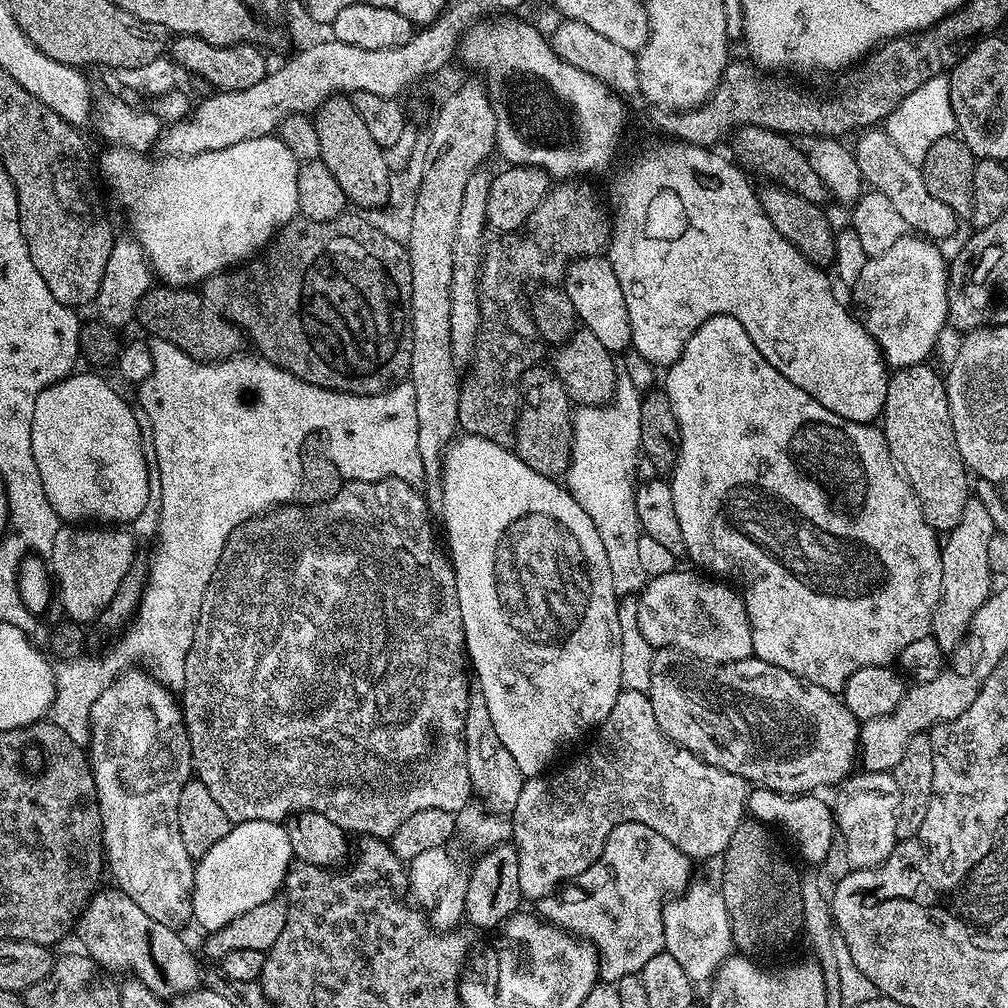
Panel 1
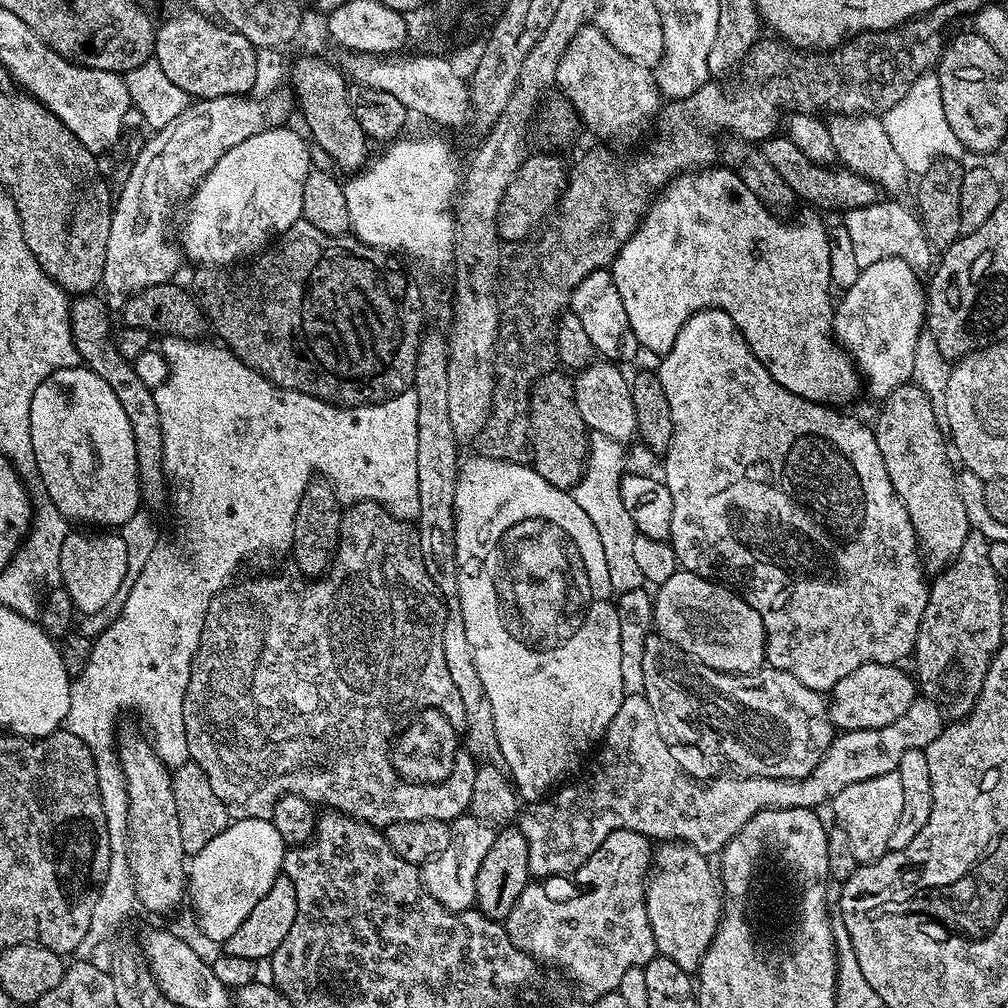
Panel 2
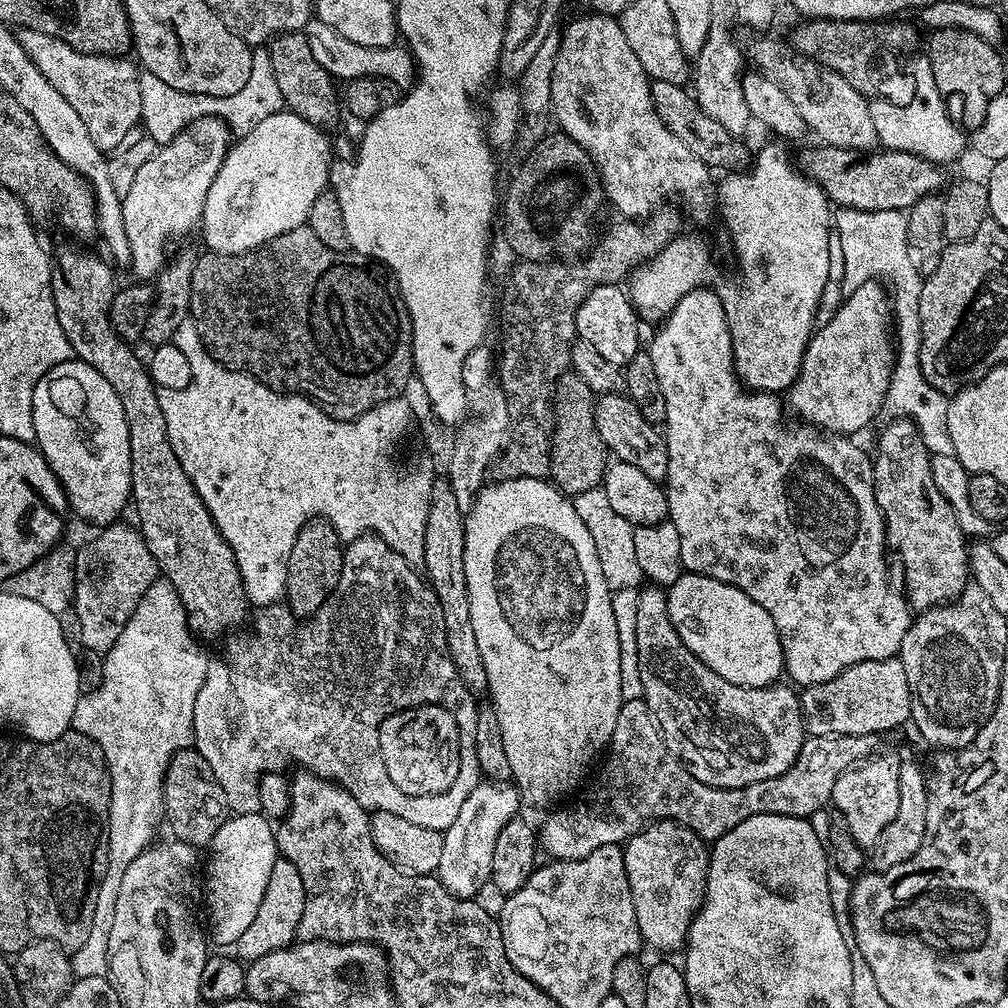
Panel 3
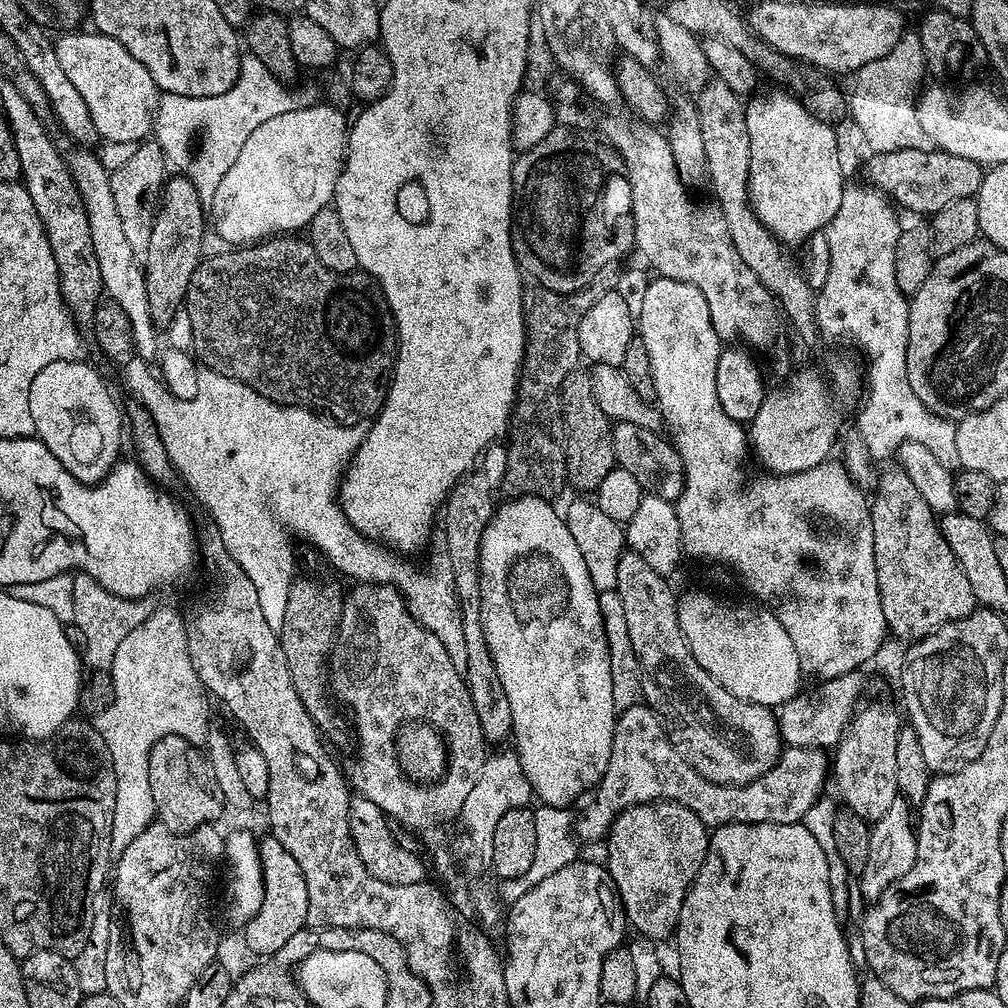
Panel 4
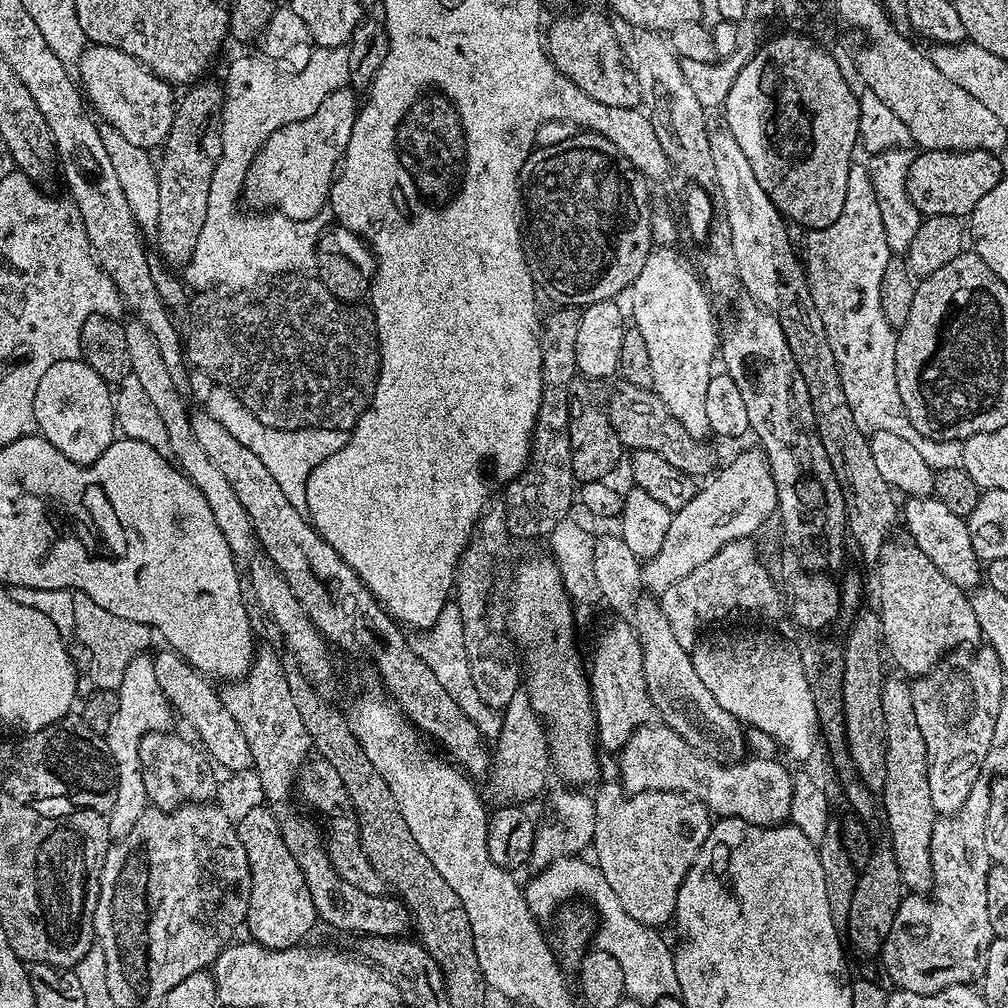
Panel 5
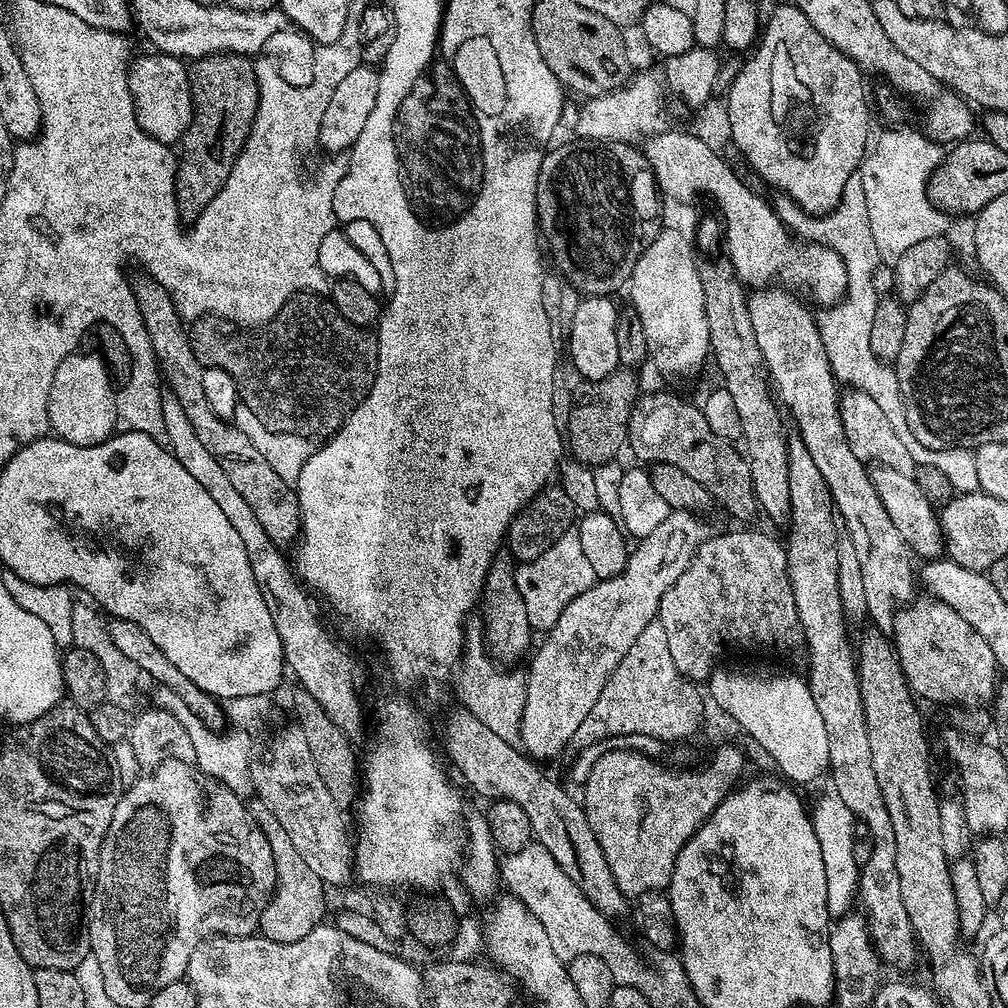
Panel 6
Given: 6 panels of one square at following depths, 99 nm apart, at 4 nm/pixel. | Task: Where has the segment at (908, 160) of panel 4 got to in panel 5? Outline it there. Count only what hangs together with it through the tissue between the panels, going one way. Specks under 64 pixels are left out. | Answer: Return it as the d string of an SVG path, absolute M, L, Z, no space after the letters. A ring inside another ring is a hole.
M934 148L921 151L919 154L913 157L912 165L908 167L908 197L920 211L921 217L971 217L974 206L978 206L978 202L982 202L982 197L990 194L990 190L994 190L994 186L998 186L998 182L1005 179L1006 176L1004 164L999 160L999 155L996 152L988 152L985 148L966 148L962 152Z

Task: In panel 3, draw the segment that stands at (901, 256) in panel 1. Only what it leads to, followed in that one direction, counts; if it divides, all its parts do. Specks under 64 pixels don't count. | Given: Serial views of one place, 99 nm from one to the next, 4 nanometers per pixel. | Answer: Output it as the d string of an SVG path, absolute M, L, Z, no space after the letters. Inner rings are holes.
M871 280L843 298L840 309L813 331L800 372L786 394L789 409L796 411L803 423L829 434L856 434L852 432L862 431L879 414L880 408L882 412L894 363L894 344L890 339L890 296L885 285Z

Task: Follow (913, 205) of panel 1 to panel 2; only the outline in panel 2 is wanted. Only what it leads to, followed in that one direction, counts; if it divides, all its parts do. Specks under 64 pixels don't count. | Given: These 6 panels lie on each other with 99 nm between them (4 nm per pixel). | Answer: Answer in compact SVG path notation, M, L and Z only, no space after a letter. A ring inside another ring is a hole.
M832 116L827 121L828 130L830 132L830 142L834 142L834 150L836 151L836 160L843 167L848 168L854 174L858 174L862 178L866 178L871 184L875 184L877 189L886 191L888 194L896 194L892 192L900 192L907 186L910 180L910 173L906 170L906 166L902 166L902 158L898 158L894 146L890 143L890 138L886 135L884 122L880 116Z

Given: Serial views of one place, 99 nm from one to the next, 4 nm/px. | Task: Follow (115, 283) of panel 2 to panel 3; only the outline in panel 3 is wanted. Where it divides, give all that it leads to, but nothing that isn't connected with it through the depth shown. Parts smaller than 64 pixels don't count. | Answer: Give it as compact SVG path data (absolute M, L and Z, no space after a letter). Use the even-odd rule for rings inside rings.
M215 116L202 117L189 124L171 142L161 145L152 158L138 169L130 189L121 197L122 220L125 223L126 238L131 252L129 265L137 275L135 276L137 279L150 280L153 279L152 276L156 274L158 276L163 271L168 258L165 247L172 234L182 236L192 228L199 227L203 221L206 196L214 178L217 177L218 170L224 164L225 154L231 145L232 131L224 120Z

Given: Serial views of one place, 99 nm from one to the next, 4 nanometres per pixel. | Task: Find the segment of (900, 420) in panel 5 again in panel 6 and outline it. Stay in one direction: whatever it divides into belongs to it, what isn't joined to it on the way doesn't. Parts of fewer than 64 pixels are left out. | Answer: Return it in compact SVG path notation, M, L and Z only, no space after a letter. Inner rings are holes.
M859 171L846 178L846 186L840 195L840 203L831 212L819 217L808 216L797 226L796 232L801 241L819 246L838 257L842 265L842 280L848 289L844 297L833 308L815 317L816 325L826 350L826 358L832 367L837 381L849 389L856 389L869 395L882 410L883 417L890 422L899 441L913 456L917 465L937 468L949 479L957 493L974 492L979 489L978 470L975 455L966 448L943 448L934 450L916 442L910 426L906 422L906 410L898 386L895 371L887 363L881 362L870 346L870 326L874 326L874 310L878 303L876 284L872 275L882 264L878 246L874 246L874 230L870 230L870 214L866 214L866 194L862 190ZM804 239L804 240L803 240ZM844 263L844 264L843 264Z

